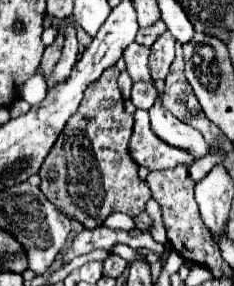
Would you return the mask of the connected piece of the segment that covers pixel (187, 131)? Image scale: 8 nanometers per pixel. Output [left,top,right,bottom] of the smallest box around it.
[150,104,208,158]

